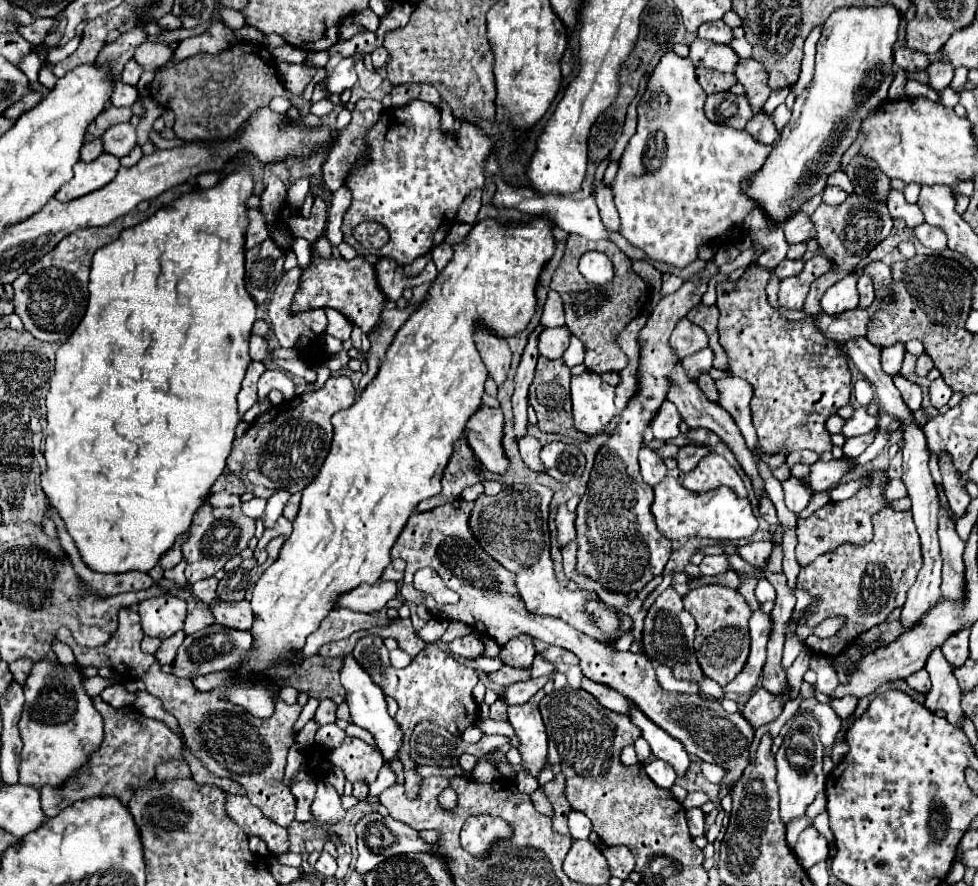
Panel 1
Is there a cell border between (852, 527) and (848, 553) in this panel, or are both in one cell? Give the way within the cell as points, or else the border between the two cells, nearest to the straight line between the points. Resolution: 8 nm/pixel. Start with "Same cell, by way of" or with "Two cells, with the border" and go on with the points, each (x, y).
Two cells, with the border (821, 555), (829, 550), (834, 550), (834, 547), (839, 546), (839, 544), (847, 542), (858, 545), (868, 544), (874, 536), (872, 517), (876, 513)

